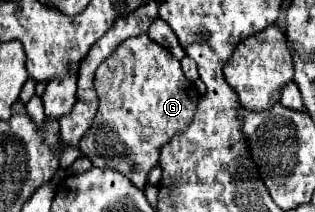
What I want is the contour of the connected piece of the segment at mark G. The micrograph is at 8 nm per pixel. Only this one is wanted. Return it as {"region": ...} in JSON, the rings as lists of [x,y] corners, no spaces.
{"region":[[[146,34],[134,36],[124,40],[96,70],[94,88],[100,98],[98,114],[90,126],[90,130],[80,140],[80,150],[84,156],[90,158],[90,162],[98,168],[114,168],[120,174],[124,174],[134,186],[140,186],[144,190],[146,176],[152,166],[158,164],[160,150],[176,130],[184,130],[188,122],[192,122],[196,112],[196,102],[200,98],[194,82],[188,82],[184,76],[180,62],[168,54],[162,46],[156,46]]]}

